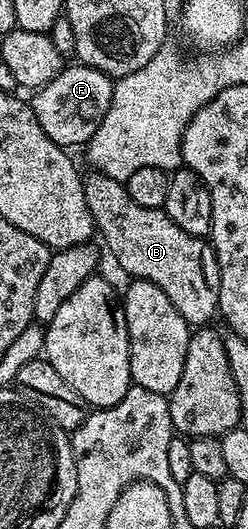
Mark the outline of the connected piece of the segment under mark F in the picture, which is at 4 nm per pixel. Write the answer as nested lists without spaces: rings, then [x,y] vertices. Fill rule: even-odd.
[[[82,64],[64,65],[60,74],[53,76],[49,84],[34,91],[29,105],[37,116],[37,124],[49,136],[49,140],[64,148],[82,147],[90,142],[93,132],[105,120],[105,112],[109,112],[109,104],[113,100],[115,82],[108,74],[102,74],[97,68]]]

